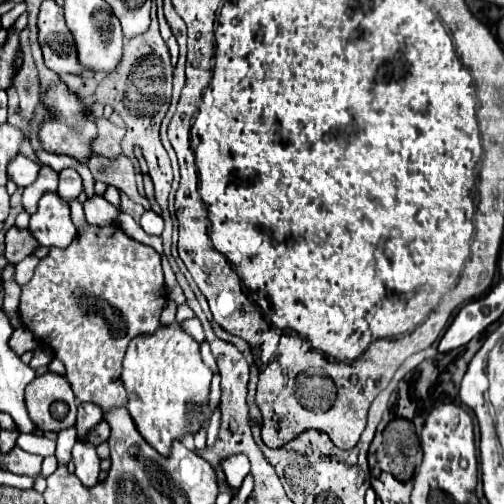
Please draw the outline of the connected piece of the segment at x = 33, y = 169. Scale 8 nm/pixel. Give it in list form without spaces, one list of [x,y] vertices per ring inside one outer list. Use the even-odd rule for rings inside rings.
[[[20,153],[8,163],[8,177],[12,177],[20,187],[30,185],[38,177],[38,171],[40,171],[40,165]]]

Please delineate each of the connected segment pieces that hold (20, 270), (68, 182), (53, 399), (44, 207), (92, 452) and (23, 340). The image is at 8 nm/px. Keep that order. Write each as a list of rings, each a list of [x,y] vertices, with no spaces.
[[[26,257],[24,261],[20,261],[18,265],[16,265],[16,281],[20,283],[20,285],[24,285],[24,283],[28,283],[30,279],[32,279],[32,275],[34,275],[34,269],[36,269],[36,265],[40,263],[40,259],[38,257]]]
[[[64,169],[60,171],[60,185],[58,185],[58,193],[62,193],[64,201],[68,201],[68,205],[80,195],[82,191],[82,177],[78,175],[76,169]]]
[[[58,373],[38,375],[26,387],[26,407],[40,431],[62,431],[76,423],[76,397]]]
[[[46,193],[40,199],[38,211],[30,219],[30,231],[40,245],[68,247],[76,237],[76,227],[70,219],[70,207],[58,193]]]
[[[76,443],[72,449],[72,459],[76,463],[76,477],[82,481],[82,485],[94,487],[100,475],[100,459],[96,455],[96,447]]]
[[[18,327],[18,329],[14,329],[14,333],[10,337],[10,345],[12,345],[12,349],[16,349],[18,355],[24,355],[38,347],[38,339],[26,327]]]

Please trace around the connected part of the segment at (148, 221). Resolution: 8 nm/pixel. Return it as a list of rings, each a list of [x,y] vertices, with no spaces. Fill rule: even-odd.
[[[152,209],[146,211],[146,213],[142,215],[140,225],[142,225],[142,229],[144,229],[146,233],[150,233],[150,235],[160,235],[162,229],[164,229],[164,221],[162,221],[162,217],[156,215]]]

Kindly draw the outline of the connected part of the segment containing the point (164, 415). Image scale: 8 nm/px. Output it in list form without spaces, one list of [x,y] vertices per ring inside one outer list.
[[[178,325],[160,327],[152,337],[132,339],[124,357],[122,381],[128,391],[126,407],[136,429],[162,457],[170,455],[174,441],[204,427],[212,369],[204,365],[198,343]]]

